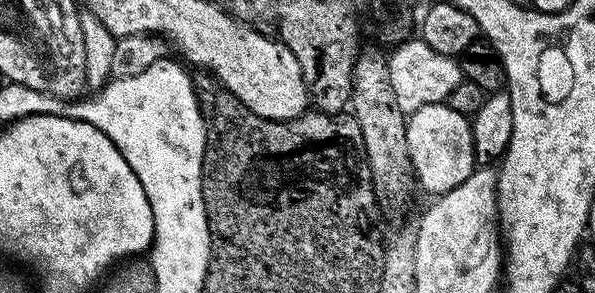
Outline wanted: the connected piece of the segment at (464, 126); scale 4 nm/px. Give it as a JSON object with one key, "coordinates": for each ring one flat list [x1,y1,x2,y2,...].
{"coordinates":[[449,103,420,106,409,113,406,128,413,175,418,184,422,183,424,191,446,193,460,186,476,169,471,121,452,110]]}

